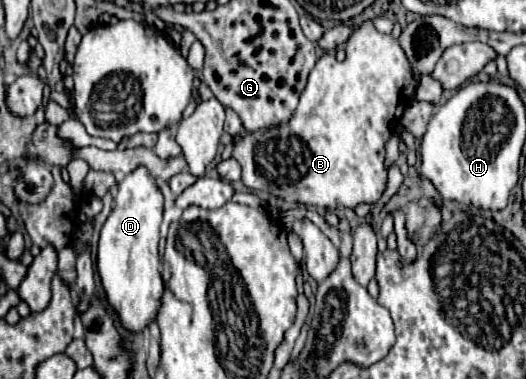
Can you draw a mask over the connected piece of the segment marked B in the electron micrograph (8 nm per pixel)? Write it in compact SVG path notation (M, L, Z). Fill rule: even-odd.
M371 21L361 23L355 35L349 37L345 53L345 61L337 61L333 53L323 53L319 57L287 125L283 123L267 129L259 141L255 141L255 133L233 137L233 157L241 163L243 183L251 191L265 191L289 203L323 209L355 209L361 203L373 203L381 197L387 181L385 143L393 135L397 121L403 115L403 107L415 97L421 73L411 67L399 41L393 35L379 33Z

